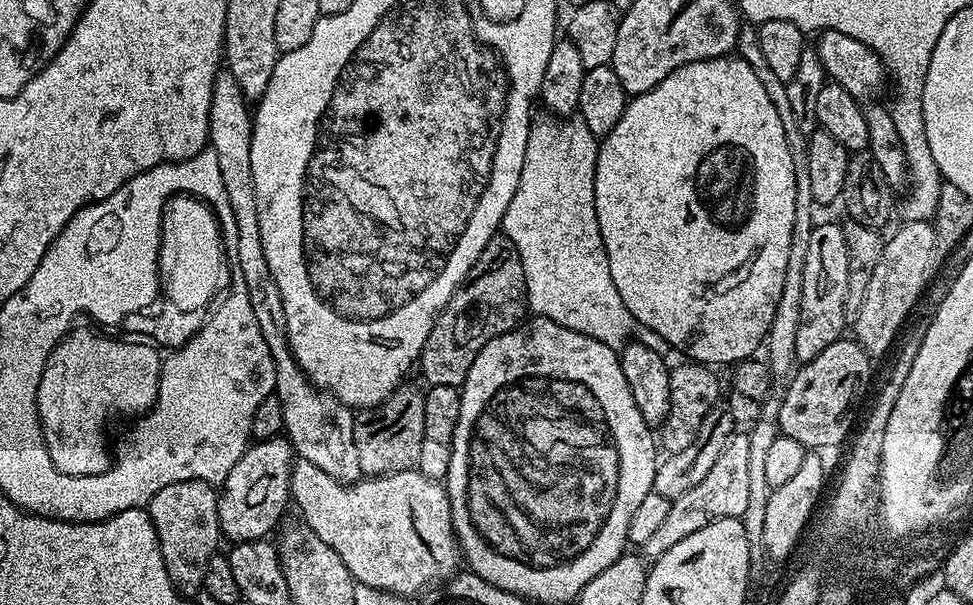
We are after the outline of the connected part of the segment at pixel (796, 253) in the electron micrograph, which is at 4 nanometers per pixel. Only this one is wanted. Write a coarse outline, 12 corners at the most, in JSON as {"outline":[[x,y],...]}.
{"outline":[[790,104],[778,112],[794,164],[794,230],[782,294],[766,337],[775,377],[796,362],[803,267],[816,205],[807,135]]}

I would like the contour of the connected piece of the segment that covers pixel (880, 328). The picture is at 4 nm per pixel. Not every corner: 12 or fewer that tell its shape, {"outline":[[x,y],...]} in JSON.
{"outline":[[935,223],[885,239],[854,325],[872,358],[896,344],[942,263]]}

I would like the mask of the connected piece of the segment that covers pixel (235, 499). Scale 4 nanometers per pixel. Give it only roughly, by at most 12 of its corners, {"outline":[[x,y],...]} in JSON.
{"outline":[[283,435],[253,443],[219,485],[232,544],[277,531],[294,453]]}

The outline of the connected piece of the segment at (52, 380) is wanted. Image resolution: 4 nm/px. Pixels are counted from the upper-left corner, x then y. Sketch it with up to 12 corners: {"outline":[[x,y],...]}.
{"outline":[[73,327],[36,405],[50,462],[110,466],[104,423],[155,405],[151,343]]}

